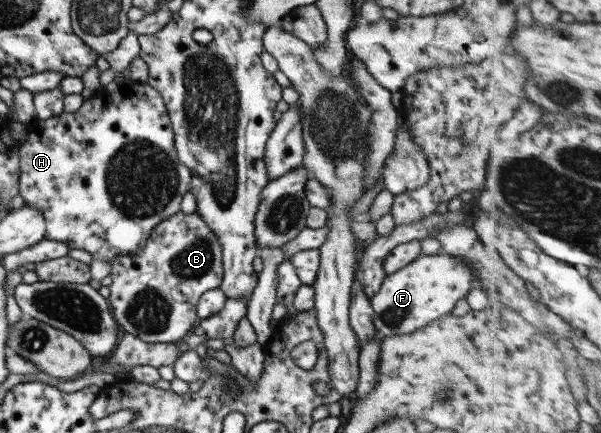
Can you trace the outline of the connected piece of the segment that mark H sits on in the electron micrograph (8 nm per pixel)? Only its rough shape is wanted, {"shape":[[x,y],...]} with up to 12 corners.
{"shape":[[101,88],[27,126],[43,239],[138,255],[193,175],[163,97]]}

